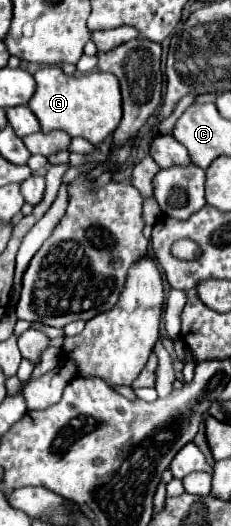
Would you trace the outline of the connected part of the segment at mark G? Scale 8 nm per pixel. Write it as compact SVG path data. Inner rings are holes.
M44 67L34 73L36 91L28 103L40 121L40 129L46 131L66 131L70 137L82 137L92 145L102 143L114 133L122 119L120 105L120 87L118 79L112 73L88 73L68 77L60 67Z

